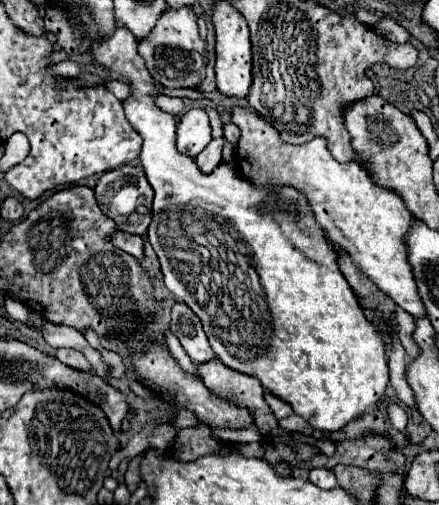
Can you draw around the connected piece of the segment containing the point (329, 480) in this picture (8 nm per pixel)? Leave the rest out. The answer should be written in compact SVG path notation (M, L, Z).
M311 469L309 471L309 481L315 483L317 487L321 489L333 489L337 487L337 481L335 481L335 475L329 471L329 469Z

